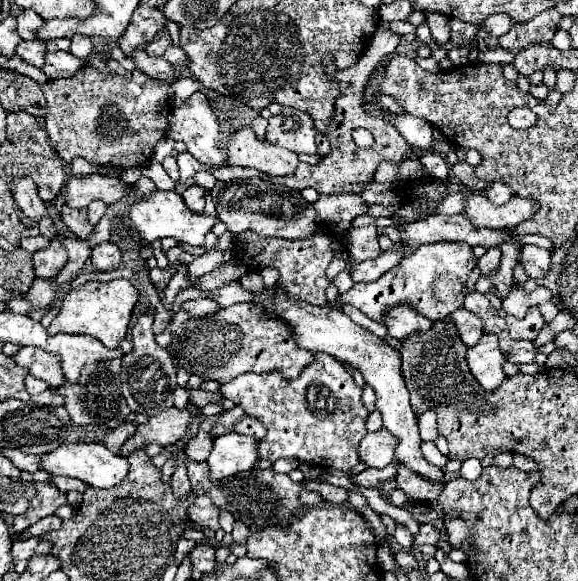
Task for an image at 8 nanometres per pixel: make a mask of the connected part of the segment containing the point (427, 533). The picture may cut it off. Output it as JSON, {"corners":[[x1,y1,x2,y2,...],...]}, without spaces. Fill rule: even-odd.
{"corners":[[423,524,421,528,419,528,419,532,413,536,413,544,411,544,411,548,419,548,419,546,423,546,423,544,439,544,439,530,433,526,433,524]]}

